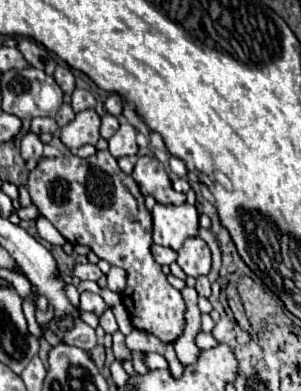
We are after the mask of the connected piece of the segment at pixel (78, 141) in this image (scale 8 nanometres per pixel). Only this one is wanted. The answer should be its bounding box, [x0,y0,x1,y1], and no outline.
[61,110,101,152]

